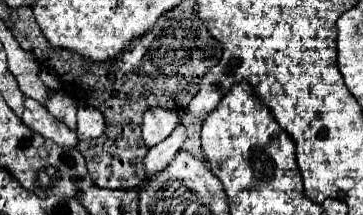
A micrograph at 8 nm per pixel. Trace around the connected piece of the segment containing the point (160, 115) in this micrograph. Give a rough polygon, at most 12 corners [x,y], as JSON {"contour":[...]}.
{"contour":[[150,108],[142,120],[146,146],[156,146],[172,134],[178,112]]}

